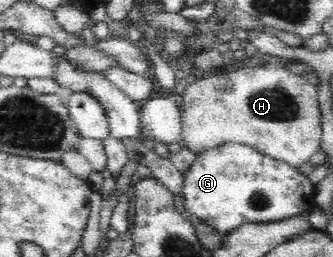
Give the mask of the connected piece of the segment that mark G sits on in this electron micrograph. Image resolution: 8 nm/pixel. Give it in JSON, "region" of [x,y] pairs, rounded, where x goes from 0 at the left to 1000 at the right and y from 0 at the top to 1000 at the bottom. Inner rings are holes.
{"region":[[[667,556],[655,572],[637,572],[601,603],[589,603],[589,626],[577,634],[571,665],[553,681],[553,759],[559,802],[559,837],[589,837],[619,875],[637,875],[643,891],[673,918],[688,899],[709,891],[733,872],[769,872],[769,868],[805,868],[805,860],[835,860],[835,852],[865,852],[865,844],[883,844],[883,837],[922,833],[943,798],[943,751],[949,751],[946,720],[931,704],[925,685],[913,685],[895,658],[865,642],[853,626],[835,626],[808,603],[793,603],[766,580],[757,580],[748,564],[727,564],[724,556]]]}

